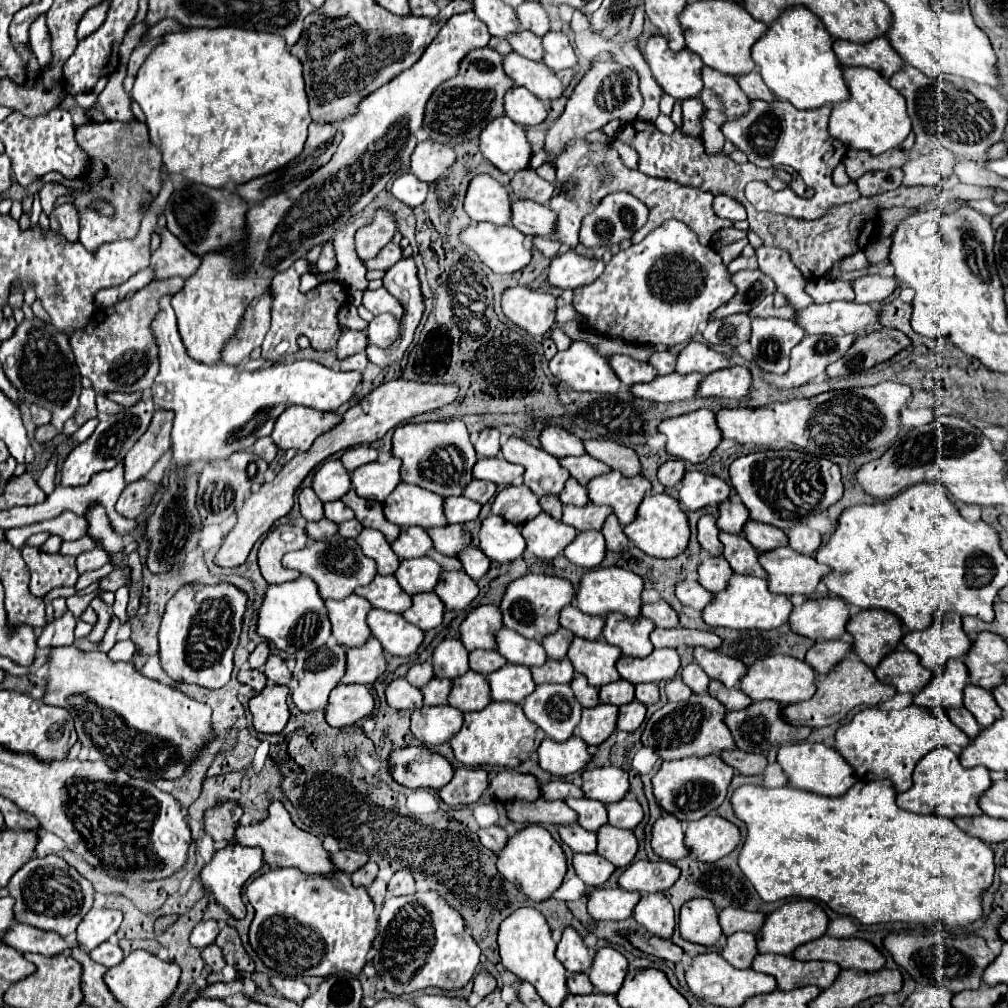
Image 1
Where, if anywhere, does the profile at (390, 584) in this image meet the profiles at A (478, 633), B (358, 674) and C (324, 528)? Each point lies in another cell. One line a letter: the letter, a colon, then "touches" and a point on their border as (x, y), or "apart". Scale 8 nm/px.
A: apart
B: apart
C: apart

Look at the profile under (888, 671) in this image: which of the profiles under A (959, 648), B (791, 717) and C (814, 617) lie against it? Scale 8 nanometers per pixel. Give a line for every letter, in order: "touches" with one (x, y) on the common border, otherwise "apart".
A: touches (918, 658)
B: touches (882, 681)
C: apart

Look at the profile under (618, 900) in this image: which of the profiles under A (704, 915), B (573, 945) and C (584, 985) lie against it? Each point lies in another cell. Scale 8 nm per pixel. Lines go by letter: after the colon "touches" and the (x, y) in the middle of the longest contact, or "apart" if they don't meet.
A: apart
B: apart
C: apart

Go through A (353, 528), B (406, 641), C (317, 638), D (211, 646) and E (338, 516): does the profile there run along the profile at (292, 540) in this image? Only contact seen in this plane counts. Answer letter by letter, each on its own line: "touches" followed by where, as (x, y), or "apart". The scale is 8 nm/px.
A: apart
B: apart
C: touches (285, 581)
D: apart
E: apart

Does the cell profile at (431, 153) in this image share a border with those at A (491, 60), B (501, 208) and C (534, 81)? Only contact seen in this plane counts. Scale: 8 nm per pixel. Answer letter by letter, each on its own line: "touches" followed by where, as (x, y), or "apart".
A: touches (441, 143)
B: apart
C: apart

